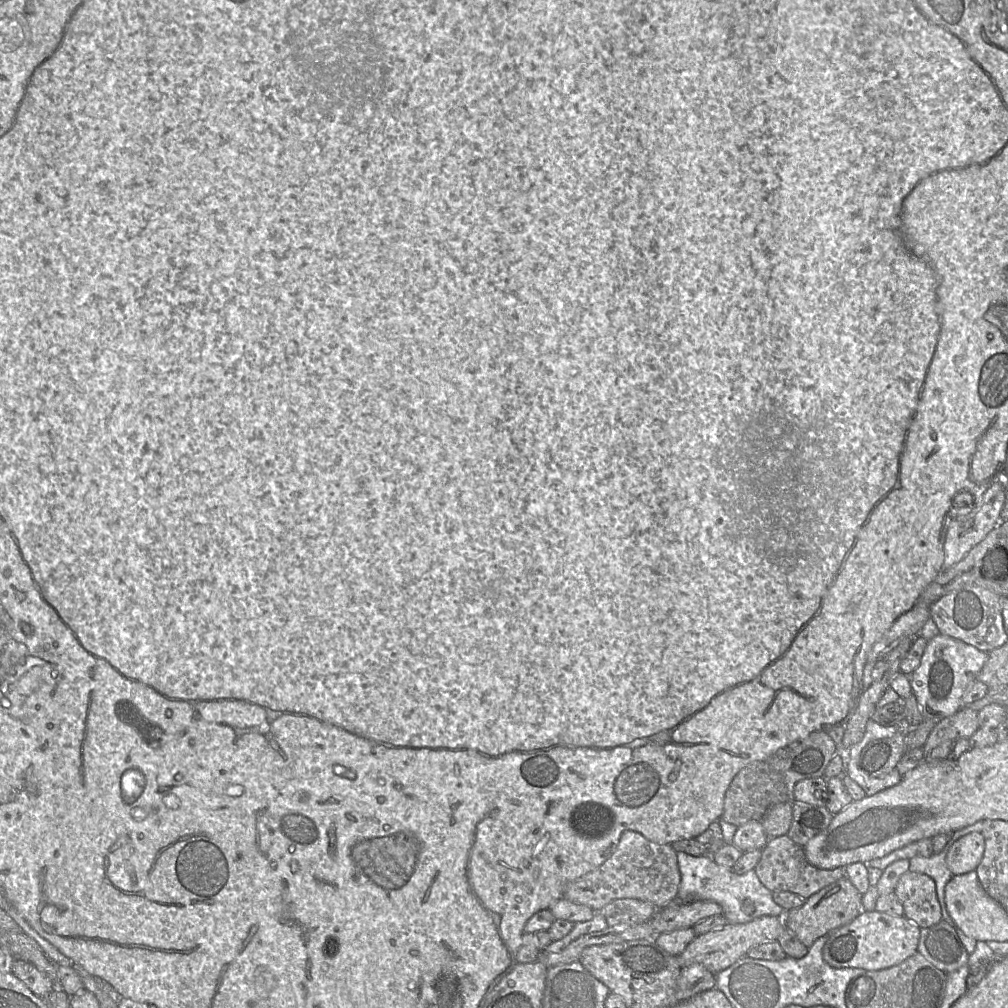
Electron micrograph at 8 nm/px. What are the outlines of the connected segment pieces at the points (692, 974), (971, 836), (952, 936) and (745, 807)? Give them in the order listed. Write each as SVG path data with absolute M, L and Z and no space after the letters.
M695 963L683 967L677 980L676 998L678 1003L714 988L715 977L715 974L702 964Z
M971 832L951 845L946 856L946 866L953 875L975 871L984 849L985 840L981 832Z
M941 920L937 924L921 928L917 953L924 956L930 963L945 973L968 965L969 954L952 926Z
M815 731L762 761L748 764L736 774L725 793L721 819L739 827L749 821L761 821L767 810L778 803L793 803L795 784L803 779L823 777L826 767L838 752L839 748L827 732Z

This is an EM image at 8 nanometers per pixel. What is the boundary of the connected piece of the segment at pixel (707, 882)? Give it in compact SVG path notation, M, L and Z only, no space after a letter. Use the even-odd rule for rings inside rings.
M678 851L677 860L680 870L677 899L681 903L698 900L714 901L722 907L722 914L730 924L746 923L764 915L784 917L787 912L773 900L772 892L759 880L754 869L737 874L731 868L717 864L707 854L693 856ZM746 899L751 900L755 906L752 914L746 914L742 909Z

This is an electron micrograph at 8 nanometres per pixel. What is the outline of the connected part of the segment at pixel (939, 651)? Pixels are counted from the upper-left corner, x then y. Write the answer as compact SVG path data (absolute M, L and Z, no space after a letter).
M940 633L928 641L920 665L910 675L912 694L916 697L924 718L942 719L953 715L962 707L962 697L977 679L988 660L988 653Z

